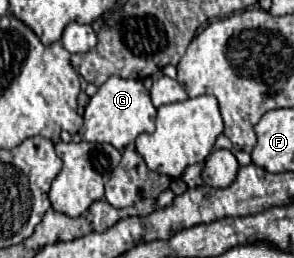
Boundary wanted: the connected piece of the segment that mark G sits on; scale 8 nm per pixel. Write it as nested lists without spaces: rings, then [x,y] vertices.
[[[110,76],[98,92],[90,98],[86,112],[84,112],[84,130],[82,138],[88,142],[108,142],[118,150],[124,150],[132,144],[138,134],[152,132],[156,120],[156,108],[150,102],[150,94],[140,80]]]

